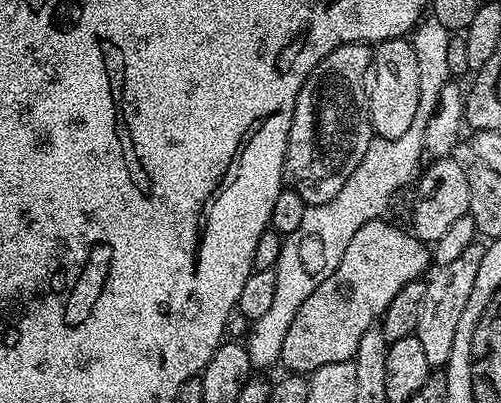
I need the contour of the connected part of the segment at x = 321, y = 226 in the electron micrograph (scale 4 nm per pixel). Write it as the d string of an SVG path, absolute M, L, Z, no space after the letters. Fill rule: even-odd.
M433 16L424 17L415 27L410 43L417 54L420 98L412 126L396 139L372 137L369 148L365 148L365 156L361 156L361 164L357 164L357 168L353 168L353 176L345 180L345 188L341 188L341 192L337 192L337 196L333 196L333 200L325 204L308 206L297 232L283 238L279 258L275 261L277 285L272 306L260 320L252 323L249 328L251 330L247 338L245 337L245 345L254 369L267 368L279 362L282 341L289 332L297 309L309 296L313 296L313 292L323 281L333 276L337 264L341 264L341 256L345 256L345 247L349 240L353 240L353 232L357 232L361 224L382 219L386 215L383 213L386 212L387 205L394 200L395 193L420 173L421 163L425 158L423 130L439 102L441 88L445 88L451 78L447 55L452 35L452 31L447 30L445 24L441 24L441 20Z

